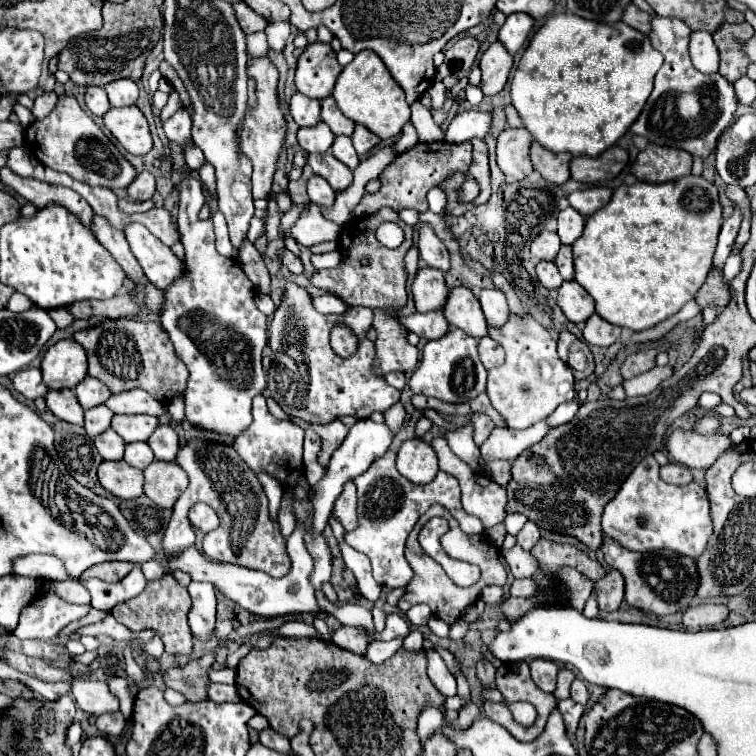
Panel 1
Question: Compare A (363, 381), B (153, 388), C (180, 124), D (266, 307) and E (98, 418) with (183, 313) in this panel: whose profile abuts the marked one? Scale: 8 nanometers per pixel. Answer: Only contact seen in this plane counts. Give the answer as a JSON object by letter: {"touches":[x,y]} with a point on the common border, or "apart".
{"A":{"touches":[267,334]},"B":{"touches":[176,355]},"C":{"touches":[177,142]},"D":{"touches":[258,307]},"E":"apart"}

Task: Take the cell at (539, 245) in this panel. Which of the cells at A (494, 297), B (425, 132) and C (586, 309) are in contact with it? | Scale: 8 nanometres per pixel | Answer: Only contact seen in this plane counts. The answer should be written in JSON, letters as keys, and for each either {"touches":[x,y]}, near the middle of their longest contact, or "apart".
{"A":"apart","B":"apart","C":"apart"}

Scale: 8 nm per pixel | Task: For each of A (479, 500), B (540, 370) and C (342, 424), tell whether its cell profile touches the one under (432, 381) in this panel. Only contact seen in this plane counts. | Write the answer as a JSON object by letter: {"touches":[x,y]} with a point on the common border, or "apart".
{"A":"apart","B":{"touches":[486,380]},"C":"apart"}

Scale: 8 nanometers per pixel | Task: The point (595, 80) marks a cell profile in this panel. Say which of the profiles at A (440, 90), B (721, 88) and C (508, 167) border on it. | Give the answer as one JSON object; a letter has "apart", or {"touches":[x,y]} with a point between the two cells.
{"A":"apart","B":{"touches":[653,79]},"C":{"touches":[529,132]}}

